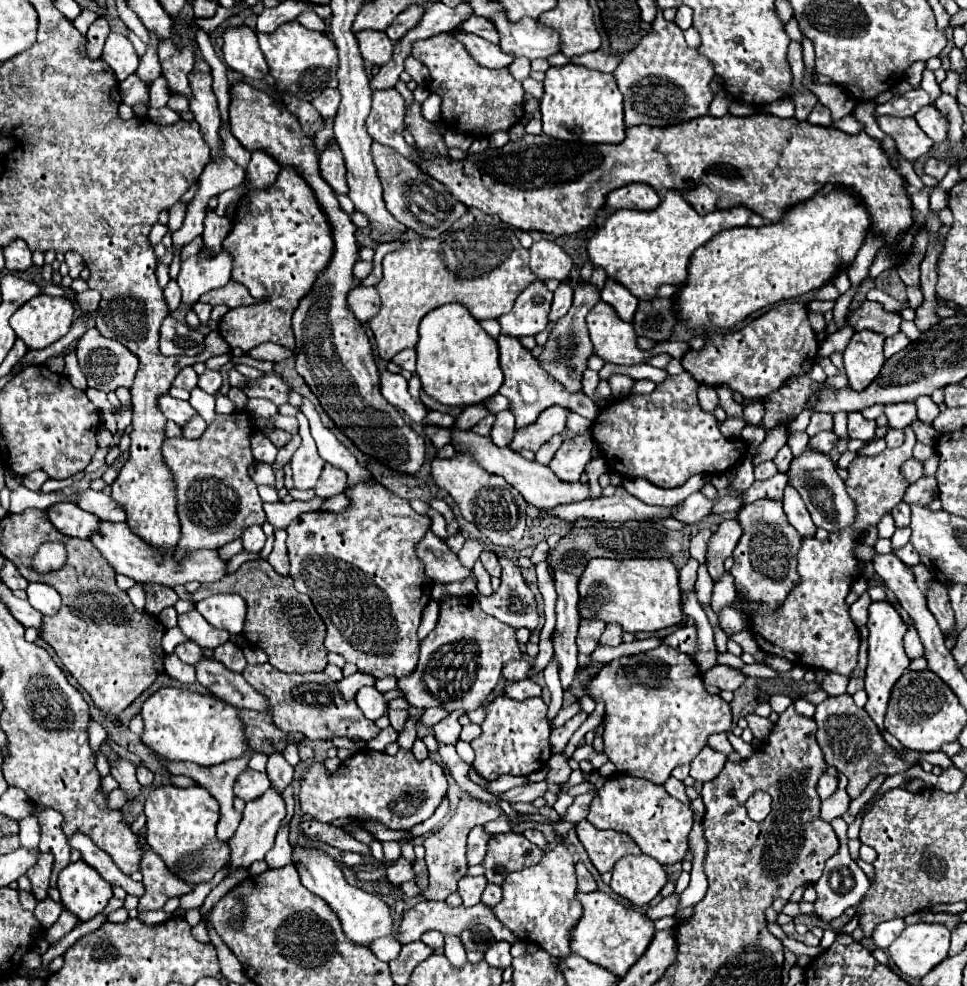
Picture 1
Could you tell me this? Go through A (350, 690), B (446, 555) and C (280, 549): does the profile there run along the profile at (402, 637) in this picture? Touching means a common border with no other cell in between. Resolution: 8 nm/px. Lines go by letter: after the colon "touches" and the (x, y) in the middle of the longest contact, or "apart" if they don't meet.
A: touches (367, 674)
B: touches (420, 559)
C: touches (287, 551)

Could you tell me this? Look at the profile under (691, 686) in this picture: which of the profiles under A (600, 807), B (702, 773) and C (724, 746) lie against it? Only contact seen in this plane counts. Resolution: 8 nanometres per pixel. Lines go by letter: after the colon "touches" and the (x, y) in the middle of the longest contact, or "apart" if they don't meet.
A: touches (640, 777)
B: touches (697, 753)
C: touches (713, 733)

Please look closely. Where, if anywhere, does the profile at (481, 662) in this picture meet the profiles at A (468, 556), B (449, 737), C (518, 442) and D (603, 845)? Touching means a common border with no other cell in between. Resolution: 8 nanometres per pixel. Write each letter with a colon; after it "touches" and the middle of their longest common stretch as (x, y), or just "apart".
A: apart
B: touches (457, 711)
C: apart
D: apart

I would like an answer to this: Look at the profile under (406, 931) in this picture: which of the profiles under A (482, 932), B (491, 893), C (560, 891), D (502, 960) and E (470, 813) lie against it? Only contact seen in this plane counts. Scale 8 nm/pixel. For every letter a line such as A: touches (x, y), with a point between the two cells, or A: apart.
A: touches (478, 924)
B: touches (486, 905)
C: touches (505, 926)
D: touches (504, 940)
E: touches (433, 901)

